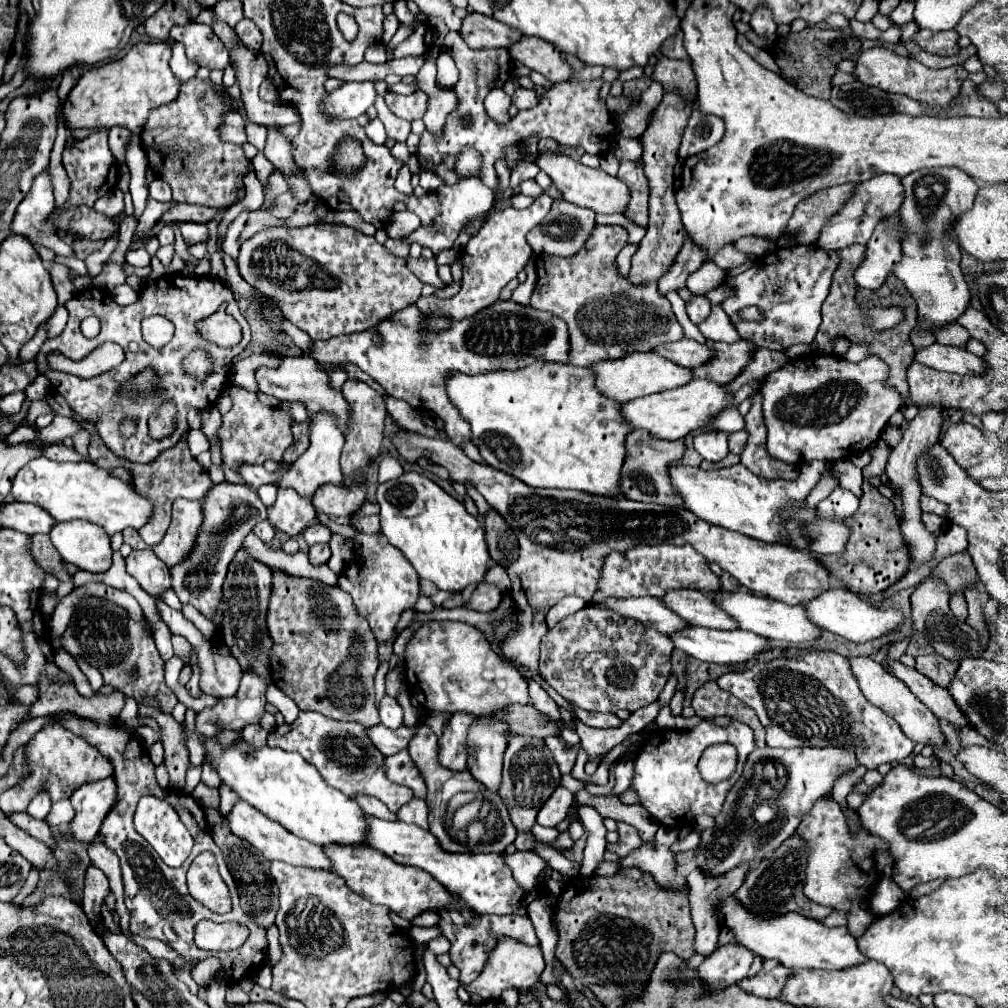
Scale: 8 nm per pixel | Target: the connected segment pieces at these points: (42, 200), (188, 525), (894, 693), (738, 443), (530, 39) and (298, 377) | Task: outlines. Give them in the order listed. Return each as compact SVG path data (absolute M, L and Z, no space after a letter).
M45 170L33 180L31 190L19 204L11 224L11 232L25 236L37 248L45 246L55 254L75 256L71 246L65 244L55 232L43 232L43 228L49 224L49 216L53 214L53 210L55 210L55 200L53 200L51 176Z
M179 498L173 502L173 520L161 544L147 546L133 528L123 532L123 538L127 544L131 544L133 550L151 550L159 560L167 564L167 568L173 568L189 558L201 522L203 522L201 502Z
M851 658L851 670L863 690L863 694L867 696L867 700L871 700L875 706L879 706L883 712L887 712L903 730L903 734L907 738L911 738L913 742L919 742L923 746L943 746L945 744L945 736L941 732L939 720L933 716L931 710L927 710L913 694L911 690L907 690L907 686L897 680L893 674L885 672L885 668L881 664L877 664L873 658Z
M735 432L735 434L729 434L729 452L741 454L743 448L745 448L745 442L747 442L747 432Z
M523 36L519 44L513 44L509 48L509 54L513 60L525 64L529 70L543 74L551 84L567 82L573 74L561 52L553 44L535 36Z
M289 356L281 362L281 366L277 370L269 370L269 368L257 368L255 372L255 380L257 388L263 394L275 396L277 400L287 400L287 402L301 402L309 416L315 416L317 412L327 412L333 414L337 418L337 426L339 430L345 434L347 432L347 420L349 420L349 404L343 398L341 390L331 388L329 384L329 374L319 366L319 362L315 362L313 356Z

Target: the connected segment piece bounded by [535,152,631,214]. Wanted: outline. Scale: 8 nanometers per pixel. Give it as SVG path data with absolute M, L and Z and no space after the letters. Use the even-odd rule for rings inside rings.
M539 154L535 164L549 174L549 178L553 180L553 184L563 192L563 198L571 204L583 206L583 208L591 208L597 214L625 214L627 204L631 200L631 192L627 188L625 182L621 182L619 178L613 178L609 174L605 174L601 168L593 170L583 166L581 162L575 162L573 158L565 156L565 154Z

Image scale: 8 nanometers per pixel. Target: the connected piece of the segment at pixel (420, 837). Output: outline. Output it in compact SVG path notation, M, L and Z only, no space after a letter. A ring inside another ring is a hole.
M367 816L369 824L369 846L387 854L399 864L415 866L429 872L437 882L441 882L451 894L457 894L465 904L479 914L519 914L527 916L527 892L515 882L509 866L503 862L501 854L455 854L439 846L439 840L415 824L405 822L385 822L373 816Z

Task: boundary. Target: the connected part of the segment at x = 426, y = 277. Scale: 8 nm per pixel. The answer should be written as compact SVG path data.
M417 258L417 260L407 260L407 266L411 268L411 272L423 282L423 284L431 284L435 288L443 288L445 284L441 282L439 274L437 274L437 262L435 258L431 260L423 260L423 258Z

